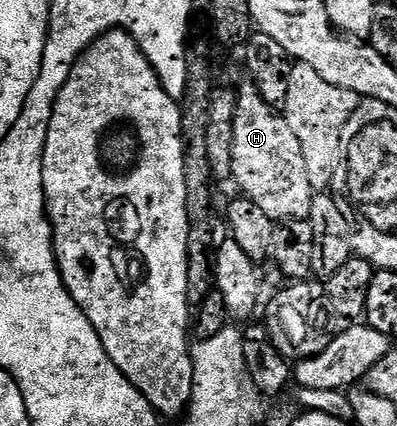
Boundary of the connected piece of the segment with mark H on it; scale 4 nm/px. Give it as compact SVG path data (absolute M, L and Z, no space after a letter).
M244 83L238 89L236 98L236 114L234 115L234 163L231 180L240 184L239 192L250 198L270 219L277 223L282 221L303 221L310 215L310 203L314 190L310 187L310 179L306 176L306 159L302 159L302 143L298 143L290 123L273 106L258 95L251 83Z

